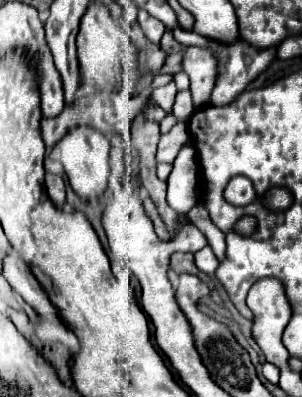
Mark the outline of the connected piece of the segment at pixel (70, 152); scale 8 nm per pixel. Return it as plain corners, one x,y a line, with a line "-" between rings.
78,126
78,128
70,130
54,146
50,156
54,160
62,162
72,190
84,202
98,200
106,192
108,178
110,178
110,142
108,142
108,138
104,134
100,134
100,132
96,132
94,128
88,128
88,126

